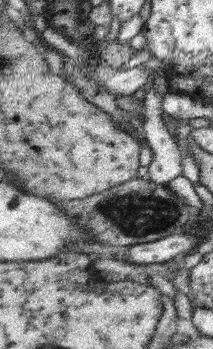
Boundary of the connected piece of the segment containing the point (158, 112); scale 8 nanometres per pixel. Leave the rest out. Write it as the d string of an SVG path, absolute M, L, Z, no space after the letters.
M146 87L146 89L144 108L146 119L143 129L147 144L154 152L146 177L153 182L168 183L183 174L182 160L185 153L179 150L175 133L164 114L165 95L159 94L151 87Z

